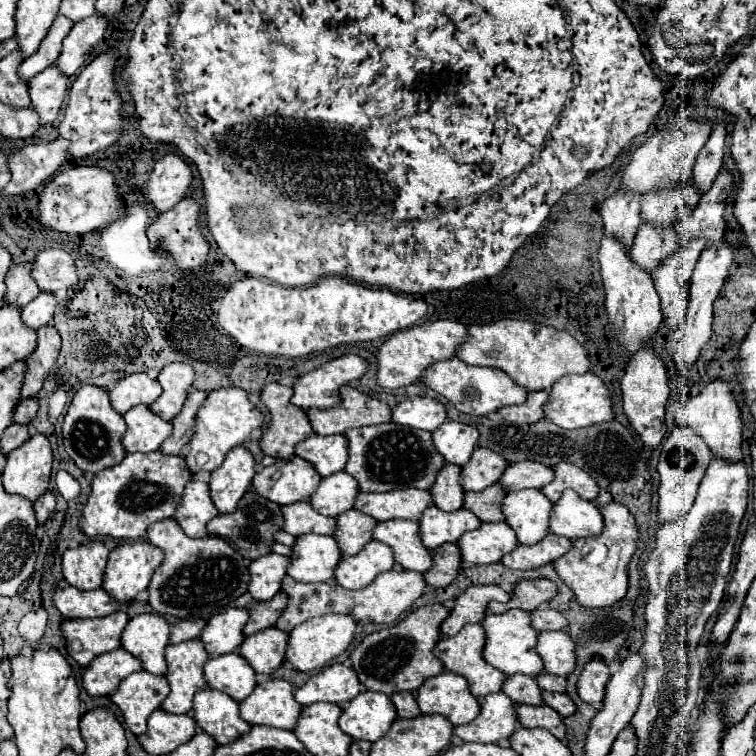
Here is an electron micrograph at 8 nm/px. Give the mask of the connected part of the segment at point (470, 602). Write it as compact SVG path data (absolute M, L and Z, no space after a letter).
M471 585L457 599L449 617L441 623L439 631L445 637L455 635L467 623L481 623L485 617L485 607L489 601L509 601L509 593L497 585Z

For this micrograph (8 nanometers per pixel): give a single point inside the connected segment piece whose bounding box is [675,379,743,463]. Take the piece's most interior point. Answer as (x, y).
(713, 414)

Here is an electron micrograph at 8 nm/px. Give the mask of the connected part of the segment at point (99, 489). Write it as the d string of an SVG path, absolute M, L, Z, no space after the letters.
M159 451L129 453L121 463L95 475L79 529L89 537L109 535L115 539L139 539L151 523L173 517L177 499L181 499L181 487L185 487L187 481L191 481L191 475L181 455L165 457Z

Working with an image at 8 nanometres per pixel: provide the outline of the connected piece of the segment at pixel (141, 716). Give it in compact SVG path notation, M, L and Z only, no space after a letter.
M137 671L125 677L117 691L109 695L109 699L119 707L125 725L135 735L141 735L147 729L149 713L159 709L167 693L169 685L165 683L165 677L157 677L147 671Z

